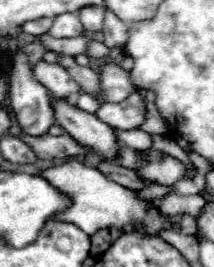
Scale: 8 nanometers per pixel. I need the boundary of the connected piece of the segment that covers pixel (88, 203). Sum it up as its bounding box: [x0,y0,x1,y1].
[40,160,168,234]

